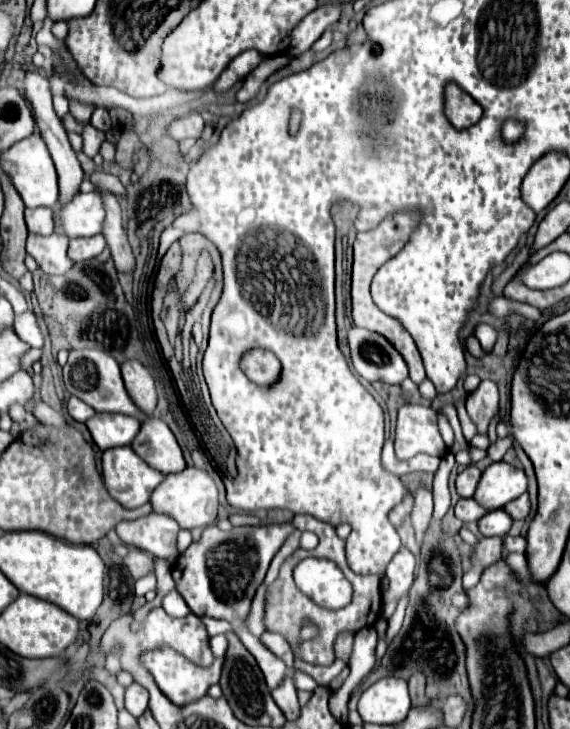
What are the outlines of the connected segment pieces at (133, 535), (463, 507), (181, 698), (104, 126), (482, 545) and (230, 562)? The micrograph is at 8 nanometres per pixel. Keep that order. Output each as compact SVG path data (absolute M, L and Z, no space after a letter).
M154 511L152 515L144 515L134 521L122 521L116 525L116 533L122 543L134 545L160 559L170 559L176 555L178 531L180 527L172 517Z
M460 499L454 507L456 511L456 517L464 523L470 523L470 521L480 521L482 515L486 515L486 509L480 507L474 499Z
M216 635L212 637L210 641L210 647L212 647L212 653L214 653L214 665L208 667L208 669L202 669L202 667L196 667L194 663L186 661L182 655L174 653L174 651L168 651L166 647L158 649L158 651L150 651L142 657L144 665L148 667L148 671L152 673L152 677L156 679L160 691L176 705L188 705L192 701L198 701L200 697L206 695L208 687L218 683L220 679L220 671L222 671L222 663L224 663L224 655L226 655L226 649L228 649L228 641L224 639L224 635Z
M96 107L96 111L92 113L92 119L90 119L90 125L94 125L100 131L108 131L110 129L110 115L108 115L108 111L104 107Z
M484 537L484 539L480 539L478 545L474 547L472 555L474 555L474 567L472 567L472 571L464 573L464 589L476 585L478 579L480 579L480 573L486 567L490 567L490 565L498 563L500 559L504 559L502 537Z
M270 523L260 527L232 527L230 531L220 531L216 525L210 525L202 531L200 541L194 541L176 561L176 569L172 569L172 577L176 581L176 591L182 595L190 611L198 617L214 617L224 619L234 625L236 635L246 645L246 649L258 661L258 667L264 673L266 685L276 689L286 677L286 665L282 659L272 655L258 637L250 635L244 627L244 619L250 611L252 597L258 585L264 581L268 565L276 551L282 547L284 539L296 527L288 523Z

